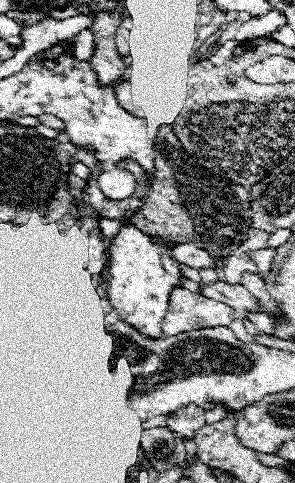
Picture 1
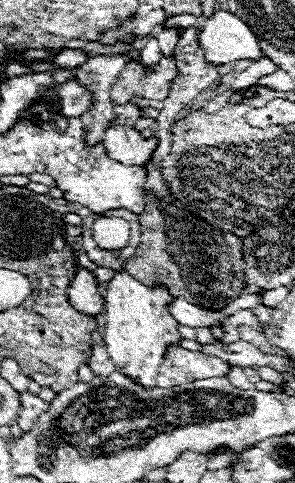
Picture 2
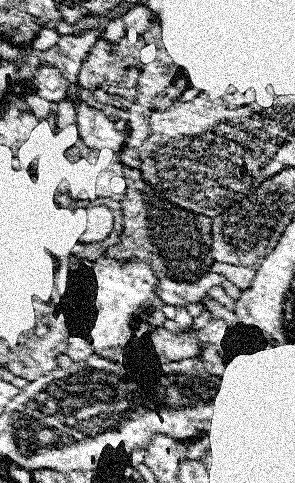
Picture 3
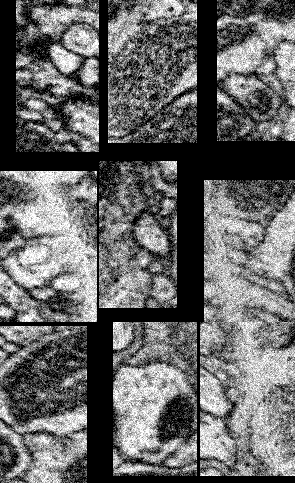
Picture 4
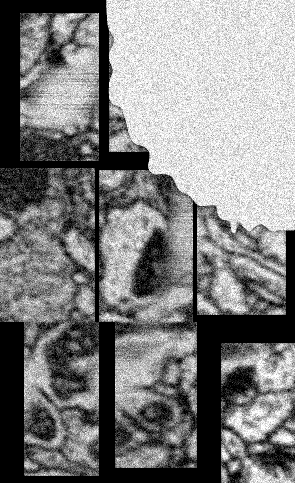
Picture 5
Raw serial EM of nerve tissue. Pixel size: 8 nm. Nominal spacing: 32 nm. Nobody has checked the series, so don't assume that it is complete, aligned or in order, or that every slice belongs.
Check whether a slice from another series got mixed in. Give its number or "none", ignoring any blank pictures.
none

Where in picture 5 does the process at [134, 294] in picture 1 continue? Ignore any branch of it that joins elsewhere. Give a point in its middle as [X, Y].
[140, 257]

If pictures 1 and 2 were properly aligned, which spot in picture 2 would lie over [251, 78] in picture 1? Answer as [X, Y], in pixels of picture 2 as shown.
[248, 124]

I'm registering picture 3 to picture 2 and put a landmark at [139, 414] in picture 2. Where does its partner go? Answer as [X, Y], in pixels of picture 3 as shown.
[117, 397]

